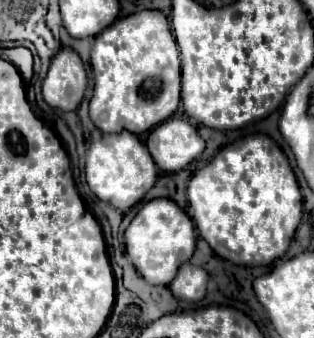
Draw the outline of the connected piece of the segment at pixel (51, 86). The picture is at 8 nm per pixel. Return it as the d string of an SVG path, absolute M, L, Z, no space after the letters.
M62 47L52 59L50 71L42 85L44 101L60 111L76 111L86 93L86 71L78 53Z

